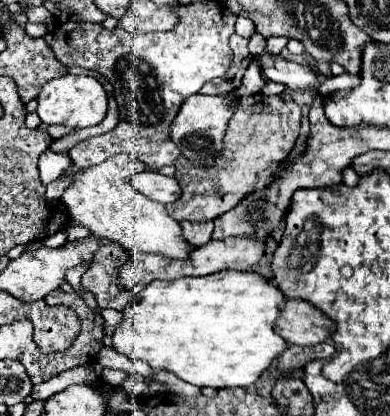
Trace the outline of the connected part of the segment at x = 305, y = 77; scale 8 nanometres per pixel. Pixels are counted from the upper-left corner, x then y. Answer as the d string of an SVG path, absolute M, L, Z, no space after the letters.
M258 32L250 38L248 50L250 50L252 60L258 62L262 76L266 80L282 82L294 90L312 90L318 82L318 76L310 68L296 64L296 62L284 58L282 54L268 54L266 40Z

